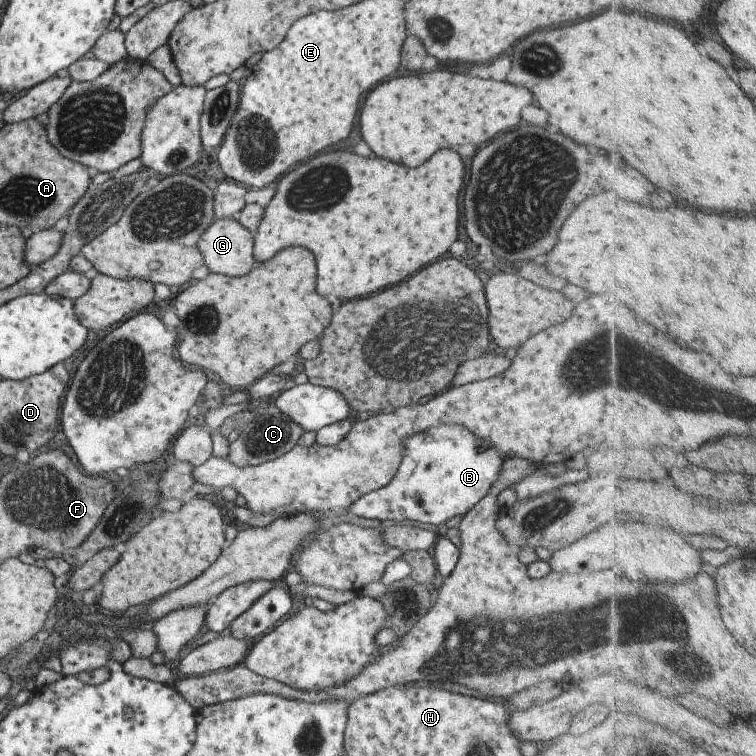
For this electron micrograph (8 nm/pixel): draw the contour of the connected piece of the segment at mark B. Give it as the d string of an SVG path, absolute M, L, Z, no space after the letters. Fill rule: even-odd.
M431 427L406 439L398 469L389 484L360 496L350 506L350 512L361 518L411 520L437 526L475 506L500 477L502 462L494 448L481 449L478 438L463 427Z

